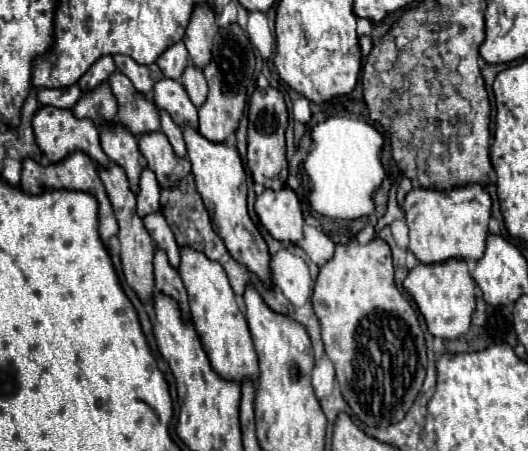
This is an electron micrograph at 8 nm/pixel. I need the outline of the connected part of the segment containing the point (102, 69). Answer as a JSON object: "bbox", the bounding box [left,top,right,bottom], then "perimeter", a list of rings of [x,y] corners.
{"bbox":[79,56,115,90],"perimeter":[[[103,56],[99,58],[89,70],[87,74],[79,80],[79,88],[85,90],[93,90],[93,86],[101,86],[101,82],[107,82],[109,76],[115,72],[115,64],[111,56]]]}

